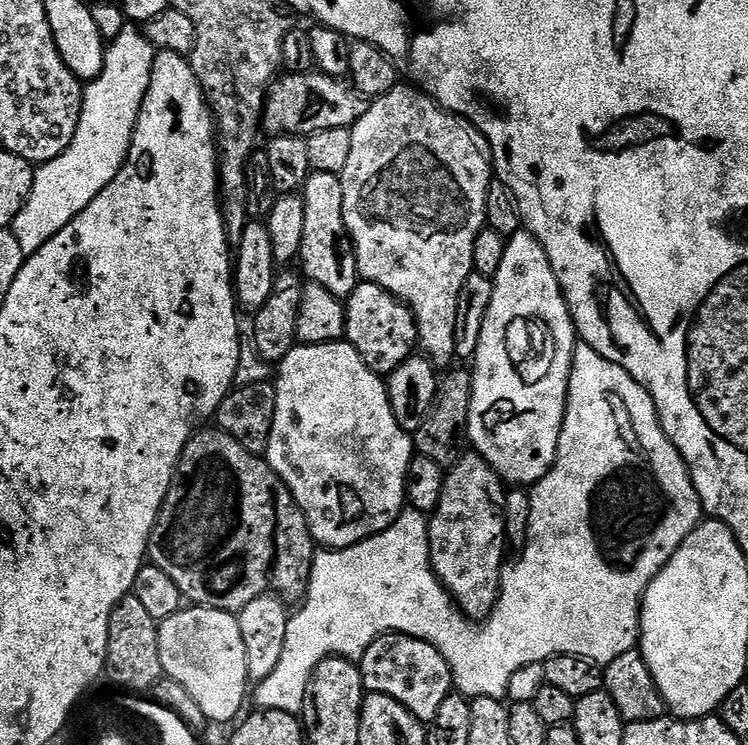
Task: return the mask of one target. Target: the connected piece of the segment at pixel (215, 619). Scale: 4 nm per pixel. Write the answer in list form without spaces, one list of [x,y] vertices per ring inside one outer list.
[[[185,606],[178,614],[159,621],[159,625],[164,676],[178,682],[194,698],[208,722],[231,725],[245,711],[244,699],[250,696],[239,619],[222,610]]]

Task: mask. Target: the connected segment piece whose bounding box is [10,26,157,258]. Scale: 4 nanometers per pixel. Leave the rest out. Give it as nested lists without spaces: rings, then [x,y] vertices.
[[[125,26],[104,49],[102,74],[83,85],[84,101],[70,146],[58,158],[39,165],[30,190],[30,198],[14,218],[11,232],[18,238],[25,258],[46,246],[75,216],[82,214],[118,174],[128,157],[132,135],[138,122],[157,49],[136,26]]]

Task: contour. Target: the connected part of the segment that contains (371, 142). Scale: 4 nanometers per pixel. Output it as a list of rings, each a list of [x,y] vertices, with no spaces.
[[[400,82],[386,94],[375,97],[369,103],[366,114],[362,114],[362,118],[358,118],[358,122],[352,128],[352,137],[350,138],[350,158],[346,161],[343,172],[339,173],[344,191],[342,214],[346,218],[346,230],[348,237],[352,239],[352,249],[356,251],[356,271],[359,279],[369,284],[382,286],[391,296],[398,297],[402,303],[408,305],[416,319],[416,338],[419,351],[437,366],[448,363],[451,365],[456,354],[454,350],[454,322],[458,319],[458,294],[461,292],[466,278],[473,275],[474,238],[478,238],[478,234],[486,226],[488,185],[494,179],[489,157],[478,140],[478,145],[476,145],[475,139],[477,140],[477,137],[467,120],[445,112],[427,92]]]

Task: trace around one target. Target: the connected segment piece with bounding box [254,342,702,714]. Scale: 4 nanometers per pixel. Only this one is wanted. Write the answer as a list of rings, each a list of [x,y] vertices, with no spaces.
[[[577,343],[572,355],[572,369],[568,379],[568,404],[564,408],[564,425],[556,451],[556,461],[551,470],[543,476],[540,481],[531,489],[530,495],[530,518],[528,522],[528,540],[524,543],[519,553],[520,561],[516,568],[505,567],[500,574],[500,596],[492,608],[488,619],[477,626],[469,620],[456,606],[455,600],[448,594],[447,588],[441,584],[436,572],[432,569],[432,551],[428,541],[429,517],[411,506],[405,507],[397,520],[394,521],[382,534],[372,536],[368,540],[358,542],[349,548],[337,548],[335,550],[317,551],[316,557],[312,559],[312,573],[308,579],[308,592],[304,595],[302,603],[289,615],[286,626],[286,647],[282,649],[282,659],[278,661],[278,667],[270,673],[270,678],[259,681],[254,688],[255,707],[260,710],[282,710],[293,714],[299,713],[304,707],[306,698],[306,686],[314,674],[314,670],[328,656],[341,656],[343,660],[358,662],[366,654],[366,650],[379,636],[399,634],[402,636],[413,636],[419,640],[430,642],[446,658],[446,662],[452,671],[452,683],[459,695],[475,698],[494,698],[504,700],[508,695],[510,678],[522,666],[527,664],[543,664],[552,656],[558,654],[574,654],[582,658],[590,658],[598,665],[609,664],[618,654],[626,654],[637,647],[640,639],[640,602],[644,591],[650,586],[650,582],[670,562],[674,550],[682,546],[682,542],[688,535],[700,525],[702,509],[698,490],[694,490],[694,482],[688,473],[686,462],[682,454],[666,438],[666,434],[660,425],[660,419],[656,413],[656,403],[650,398],[650,394],[622,366],[614,366],[598,350],[594,350],[588,344]]]

